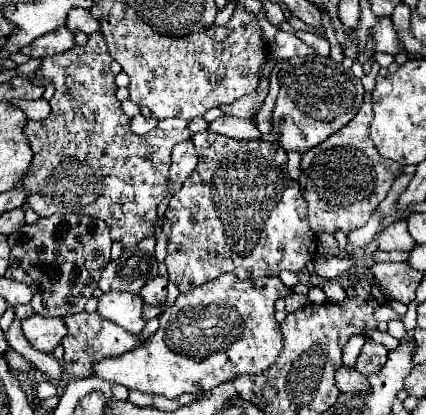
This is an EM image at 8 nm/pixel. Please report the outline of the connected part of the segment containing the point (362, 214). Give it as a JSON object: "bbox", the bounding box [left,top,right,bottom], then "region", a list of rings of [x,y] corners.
{"bbox":[301,93,401,235],"region":[[[365,93],[359,113],[341,131],[325,139],[319,147],[307,151],[301,159],[301,193],[309,205],[309,223],[315,235],[363,227],[371,211],[385,199],[393,179],[401,173],[401,165],[377,153],[371,137],[369,123],[373,119],[371,95]]]}

